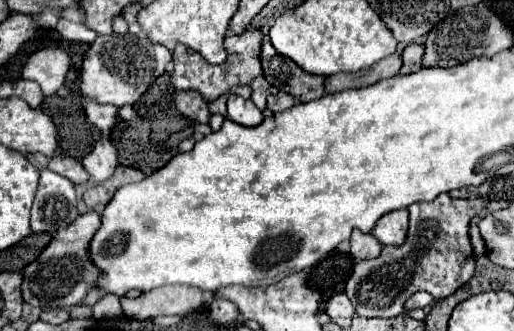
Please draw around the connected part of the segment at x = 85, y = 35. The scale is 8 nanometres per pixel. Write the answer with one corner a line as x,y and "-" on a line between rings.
60,19
58,25
56,25
56,31
68,39
68,41
80,41
80,43
92,43
98,33
88,29
84,23
74,23
74,21
68,21
68,19

